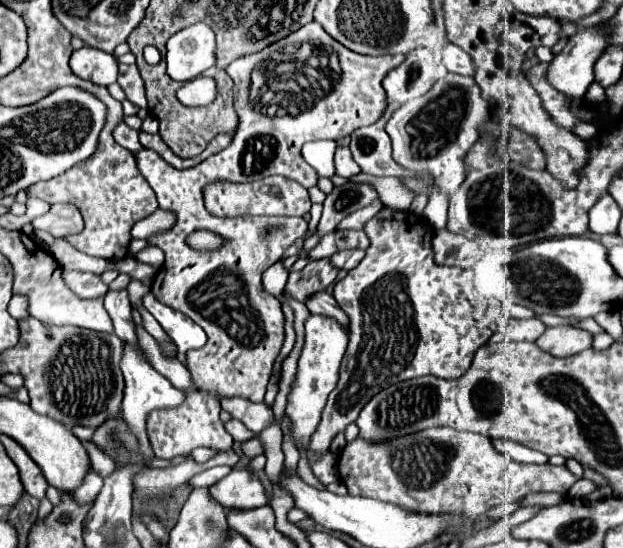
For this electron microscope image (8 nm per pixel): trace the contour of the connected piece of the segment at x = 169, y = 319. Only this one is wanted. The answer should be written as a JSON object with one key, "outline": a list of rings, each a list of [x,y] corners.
{"outline":[[[146,293],[142,297],[142,305],[146,311],[150,311],[162,329],[168,333],[168,337],[176,343],[176,357],[186,367],[185,353],[188,349],[200,349],[206,343],[206,333],[202,331],[200,325],[196,325],[190,317],[186,317],[180,311],[174,311],[166,305],[162,305],[152,293]]]}

